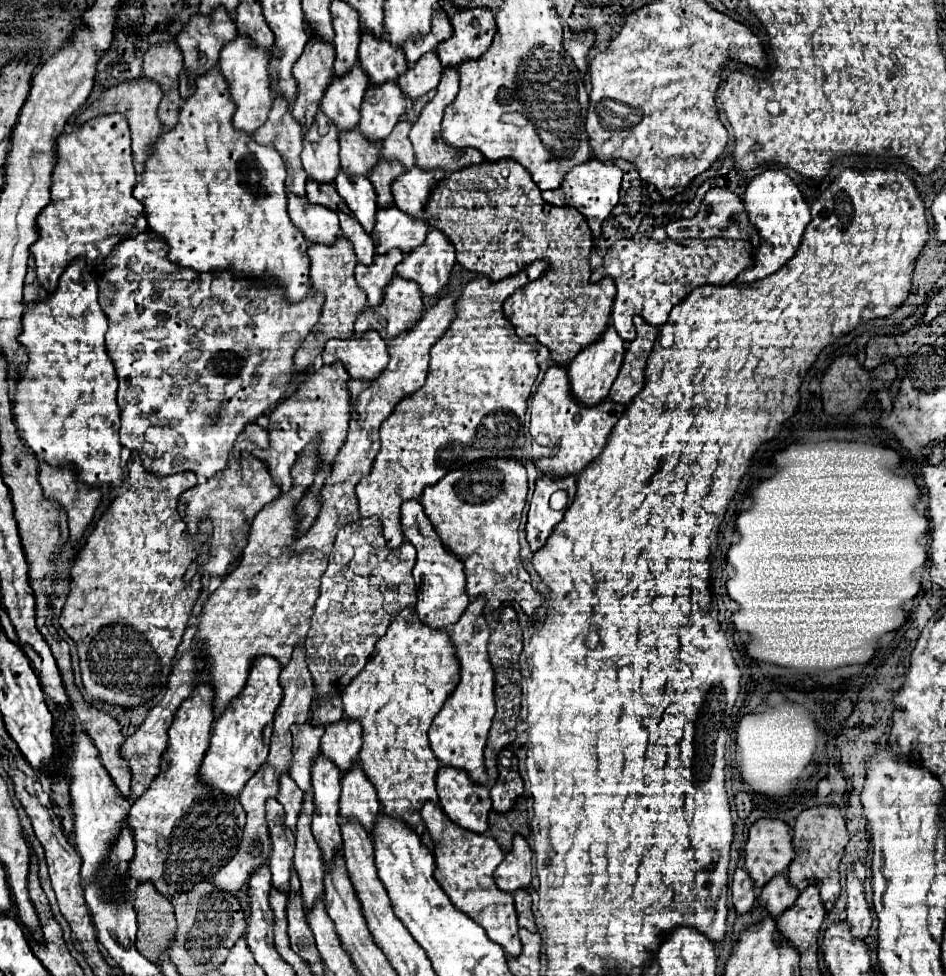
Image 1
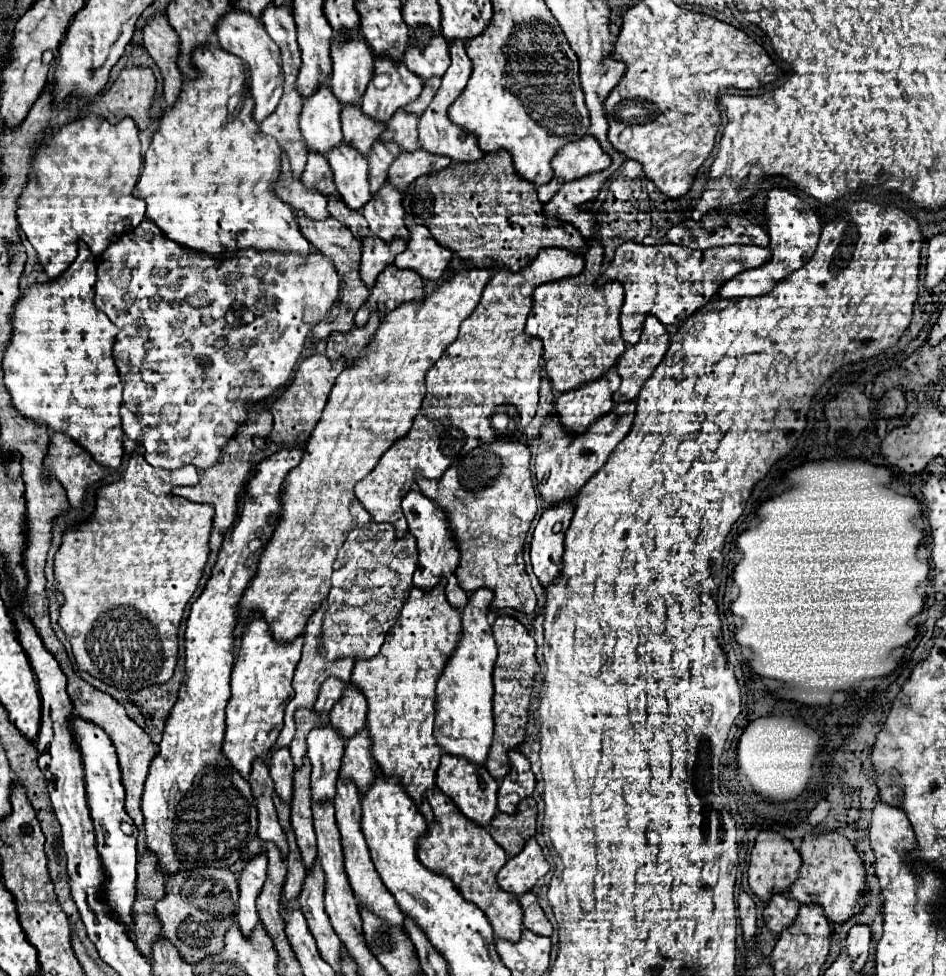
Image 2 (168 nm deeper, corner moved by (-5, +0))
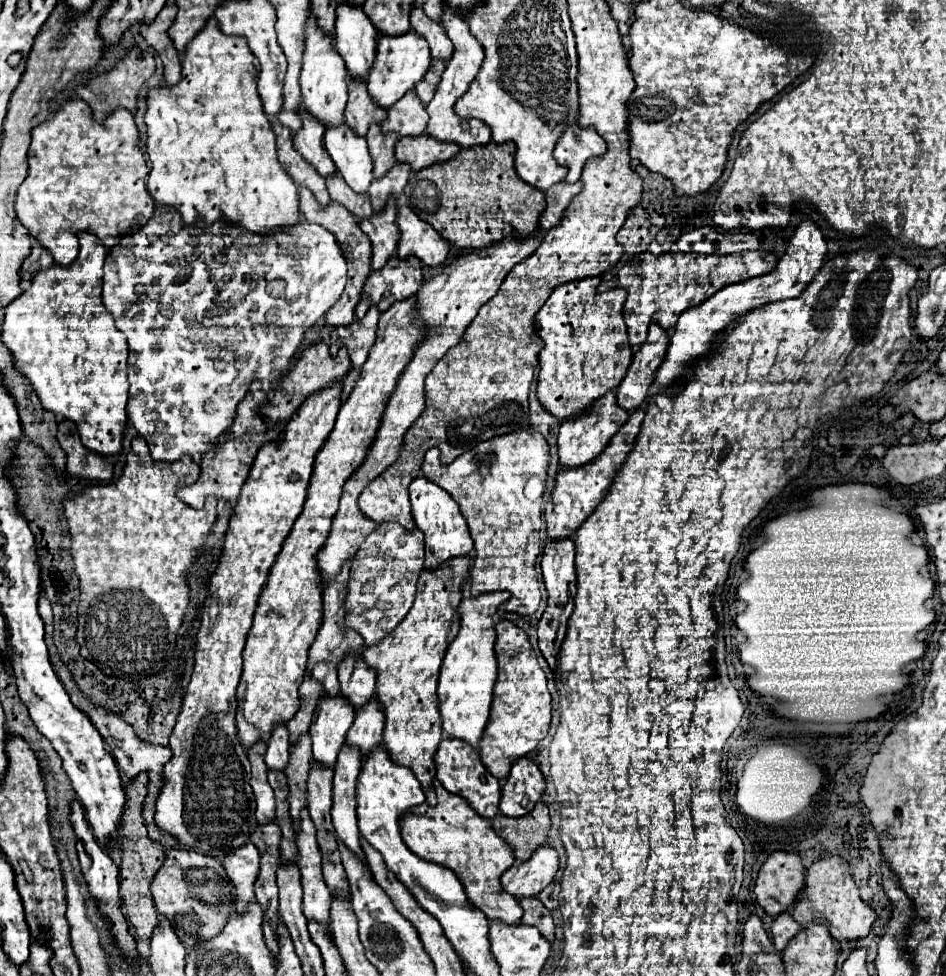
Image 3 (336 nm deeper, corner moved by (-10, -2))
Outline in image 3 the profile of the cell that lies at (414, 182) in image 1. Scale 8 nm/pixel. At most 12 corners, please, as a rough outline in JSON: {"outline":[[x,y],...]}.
{"outline":[[401,137],[399,163],[419,171],[459,153],[459,145],[433,137]]}

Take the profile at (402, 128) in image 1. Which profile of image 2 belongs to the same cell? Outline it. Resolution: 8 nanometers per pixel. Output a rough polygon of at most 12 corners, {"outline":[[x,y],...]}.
{"outline":[[396,111],[382,141],[398,143],[402,151],[420,149],[418,119]]}

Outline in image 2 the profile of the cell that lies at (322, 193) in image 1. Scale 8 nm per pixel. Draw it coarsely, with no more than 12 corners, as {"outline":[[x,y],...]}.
{"outline":[[308,153],[302,183],[324,197],[336,193],[328,159]]}

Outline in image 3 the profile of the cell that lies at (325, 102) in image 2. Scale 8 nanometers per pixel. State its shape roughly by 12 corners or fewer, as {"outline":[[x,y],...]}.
{"outline":[[307,15],[303,107],[343,123],[347,69],[333,37]]}

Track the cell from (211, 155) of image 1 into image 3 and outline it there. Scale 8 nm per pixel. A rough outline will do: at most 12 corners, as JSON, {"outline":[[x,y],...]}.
{"outline":[[247,39],[147,91],[147,189],[185,225],[301,219]]}

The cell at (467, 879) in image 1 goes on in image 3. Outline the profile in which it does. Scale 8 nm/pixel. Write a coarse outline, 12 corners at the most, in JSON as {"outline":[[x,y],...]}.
{"outline":[[435,781],[401,815],[421,859],[449,867],[487,919],[519,923],[499,877],[511,845]]}

